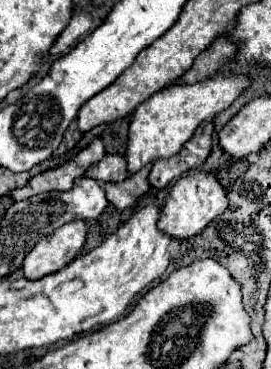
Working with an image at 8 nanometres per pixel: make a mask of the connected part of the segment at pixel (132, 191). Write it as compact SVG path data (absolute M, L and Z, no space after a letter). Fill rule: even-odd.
M144 166L140 172L136 172L134 176L128 176L124 182L116 182L116 184L106 184L104 192L110 204L114 204L116 210L126 210L130 208L142 194L146 194L150 190L148 184L148 172L150 166Z

